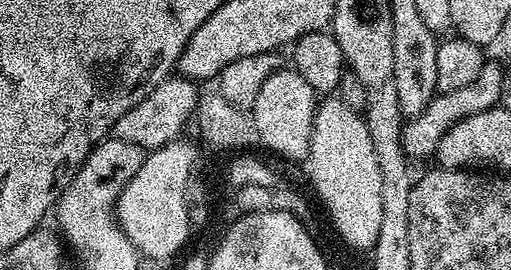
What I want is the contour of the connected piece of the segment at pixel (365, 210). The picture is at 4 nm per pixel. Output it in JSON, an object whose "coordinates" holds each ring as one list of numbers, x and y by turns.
{"coordinates":[[338,97,325,99,328,100,316,108,306,160,308,175,321,205,332,218,333,229,350,246,368,253,378,241,378,228,382,225,382,173,374,154,374,141,370,141,370,129,361,112,342,105]]}

